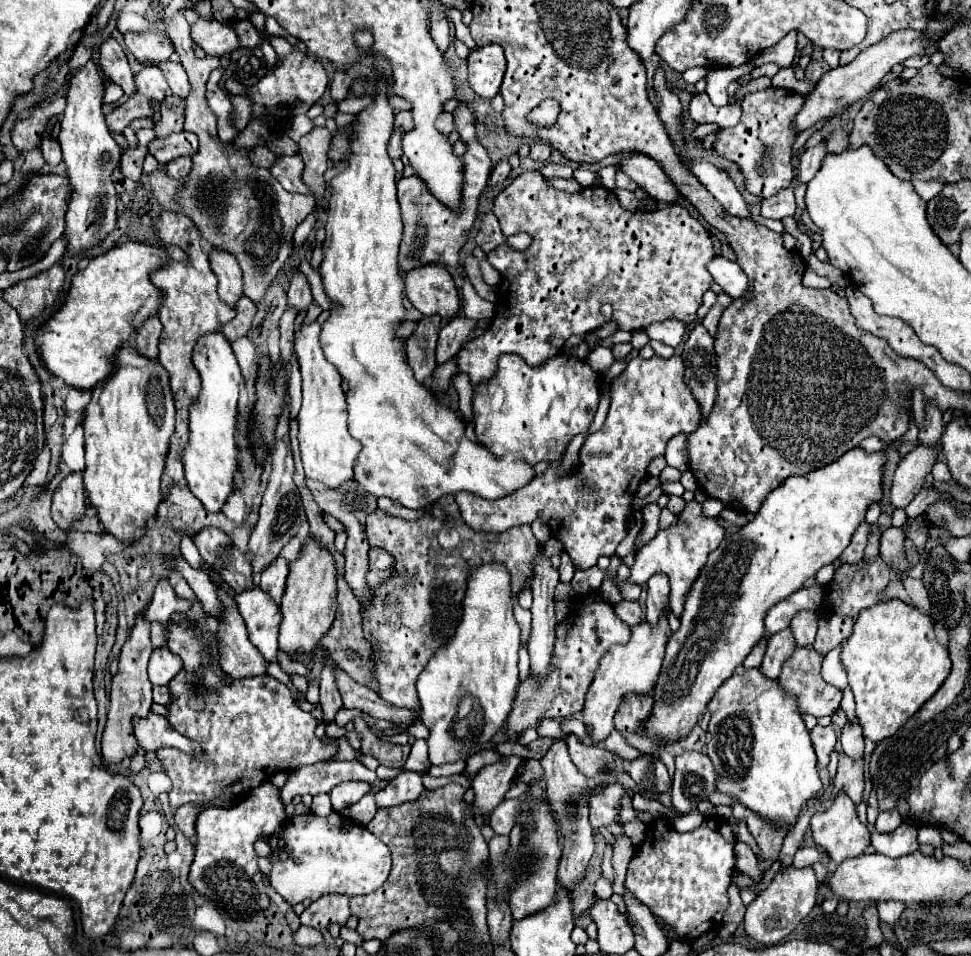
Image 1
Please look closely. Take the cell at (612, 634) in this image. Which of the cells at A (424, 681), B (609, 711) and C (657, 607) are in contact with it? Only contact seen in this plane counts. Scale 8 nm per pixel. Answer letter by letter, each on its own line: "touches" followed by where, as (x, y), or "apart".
A: touches (512, 705)
B: touches (598, 666)
C: apart

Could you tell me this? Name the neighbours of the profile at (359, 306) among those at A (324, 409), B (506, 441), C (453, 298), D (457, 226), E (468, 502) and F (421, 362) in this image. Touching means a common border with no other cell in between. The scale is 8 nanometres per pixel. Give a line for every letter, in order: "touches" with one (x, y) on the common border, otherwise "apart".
A: touches (352, 435)
B: touches (506, 452)
C: touches (404, 283)
D: touches (401, 221)
E: touches (495, 498)
F: touches (410, 366)

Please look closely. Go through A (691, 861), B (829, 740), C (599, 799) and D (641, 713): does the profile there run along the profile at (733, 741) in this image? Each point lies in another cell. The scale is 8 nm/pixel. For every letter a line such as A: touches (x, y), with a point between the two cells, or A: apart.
A: apart
B: touches (814, 751)
C: apart
D: apart

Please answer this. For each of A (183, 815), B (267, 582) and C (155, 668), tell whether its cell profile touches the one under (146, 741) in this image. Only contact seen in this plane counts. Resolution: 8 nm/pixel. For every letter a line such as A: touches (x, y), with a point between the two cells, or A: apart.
A: apart
B: apart
C: apart

